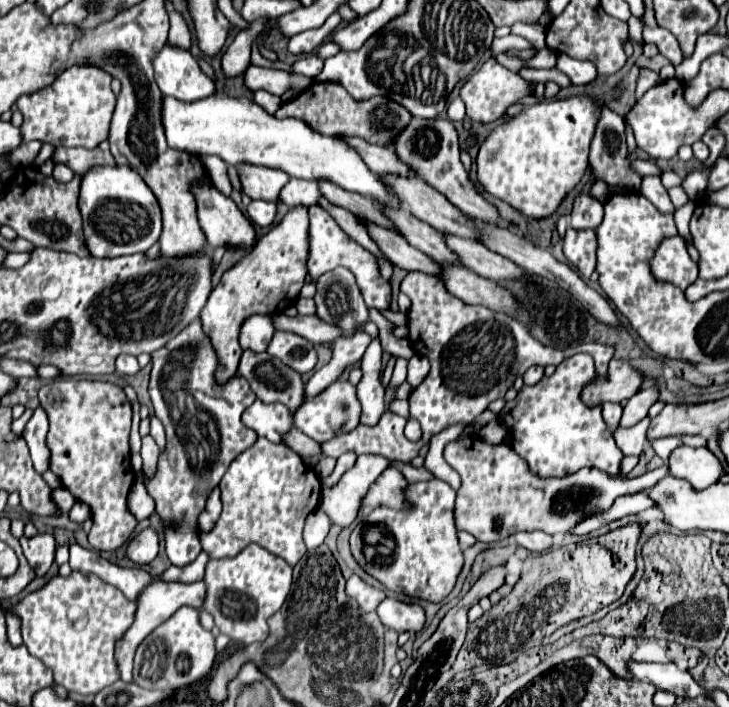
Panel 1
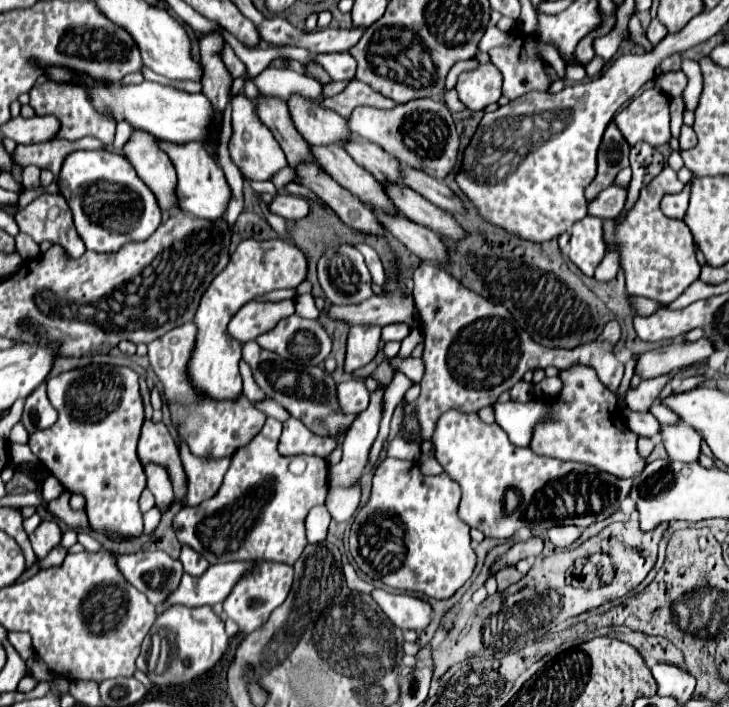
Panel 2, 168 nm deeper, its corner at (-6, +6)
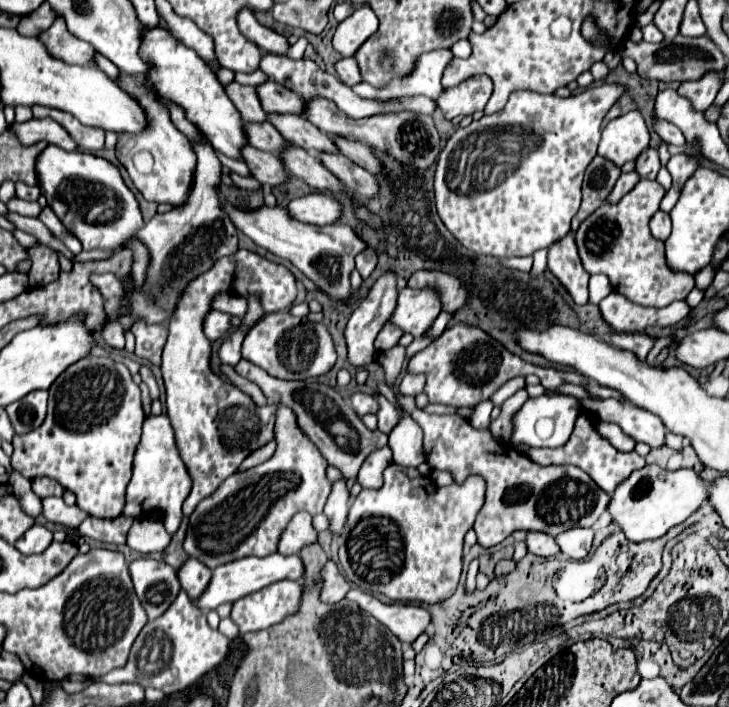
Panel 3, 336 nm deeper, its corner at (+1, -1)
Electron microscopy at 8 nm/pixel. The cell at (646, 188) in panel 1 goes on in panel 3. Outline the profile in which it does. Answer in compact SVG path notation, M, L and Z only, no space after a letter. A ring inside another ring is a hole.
M657 210L651 218L651 234L659 240L667 240L671 234L671 218L667 212Z

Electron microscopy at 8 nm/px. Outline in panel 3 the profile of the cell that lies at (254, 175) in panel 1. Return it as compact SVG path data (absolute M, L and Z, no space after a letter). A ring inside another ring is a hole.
M157 26L157 28L147 28L145 42L141 44L141 56L145 56L145 60L151 60L155 66L153 72L149 74L149 80L159 90L159 94L183 106L187 112L187 118L197 128L207 132L217 152L233 160L245 162L241 150L249 144L249 138L247 138L243 118L233 106L233 102L229 100L223 84L217 80L213 72L209 72L209 68L205 68L205 64L201 64L201 60L197 60L197 54L185 48L183 44L177 44L177 40L173 40L173 36L169 36L165 28Z

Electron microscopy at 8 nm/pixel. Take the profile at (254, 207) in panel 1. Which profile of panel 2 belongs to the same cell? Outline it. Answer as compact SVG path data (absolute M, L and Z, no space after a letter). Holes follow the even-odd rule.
M276 195L274 201L268 205L274 215L284 219L304 219L310 213L310 201L298 195Z

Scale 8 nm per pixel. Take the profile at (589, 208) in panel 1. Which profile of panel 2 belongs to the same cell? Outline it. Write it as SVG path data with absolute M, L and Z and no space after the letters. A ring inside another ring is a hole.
M610 185L608 189L604 189L604 191L596 197L596 201L590 201L590 203L588 203L588 213L594 215L594 217L600 217L600 219L616 217L616 215L624 209L626 193L628 193L626 187Z

